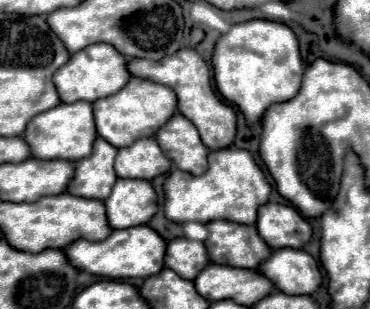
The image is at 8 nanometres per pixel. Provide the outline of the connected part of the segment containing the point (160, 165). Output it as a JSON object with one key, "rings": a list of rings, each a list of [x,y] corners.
{"rings":[[[154,137],[140,139],[130,147],[118,149],[116,165],[118,177],[132,177],[132,179],[154,179],[164,175],[172,169],[172,161],[164,157],[160,145],[156,145]]]}

